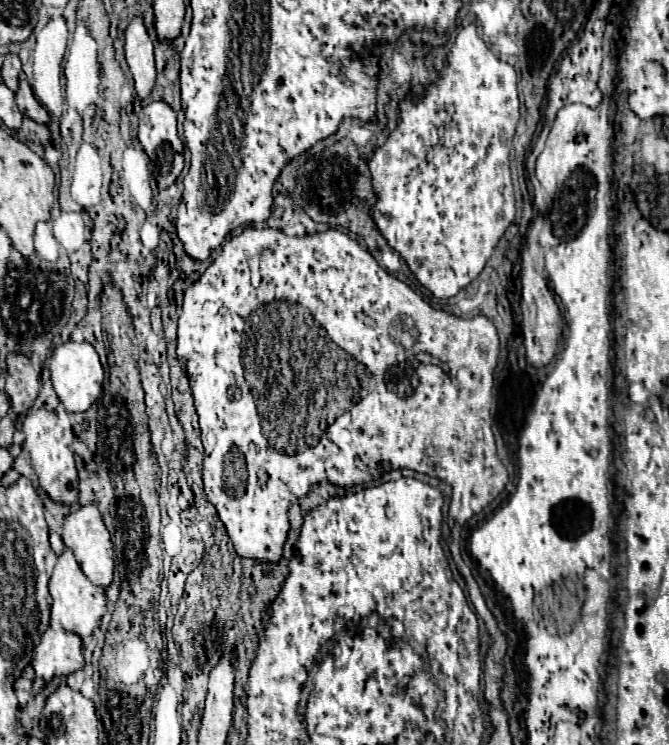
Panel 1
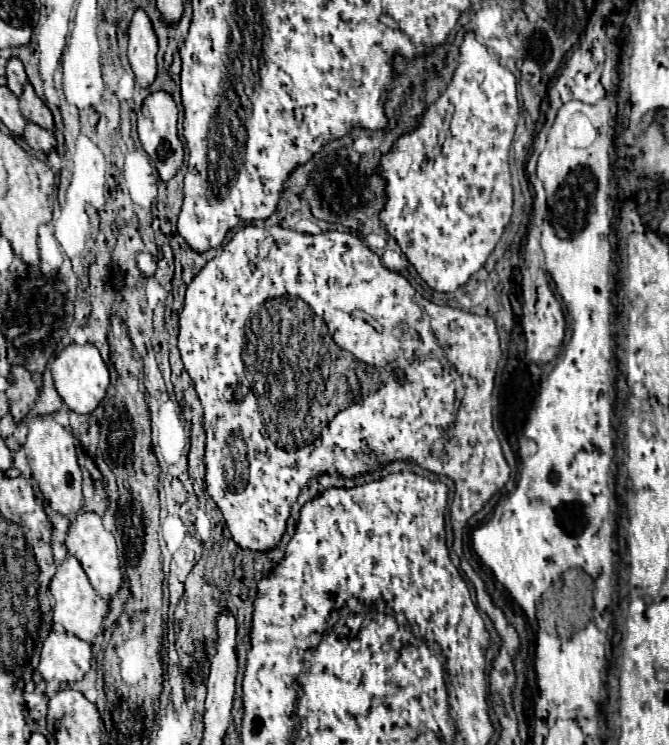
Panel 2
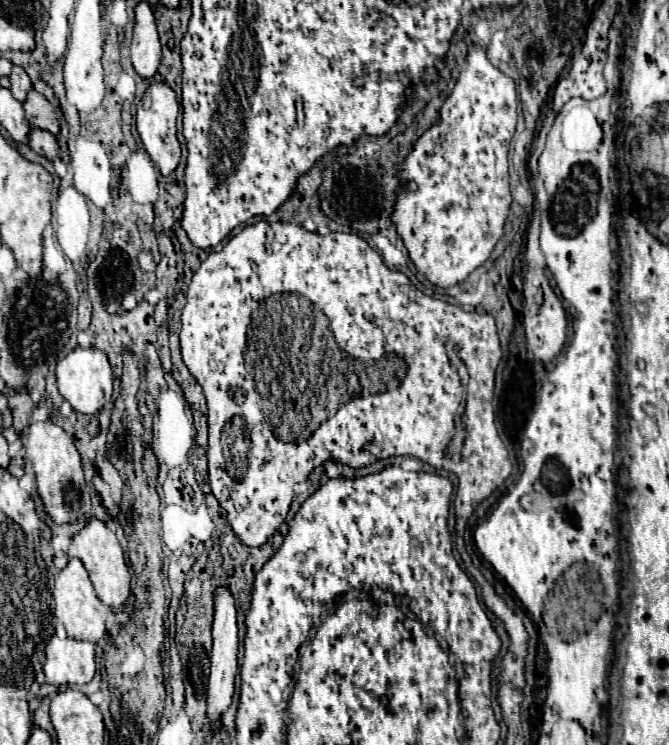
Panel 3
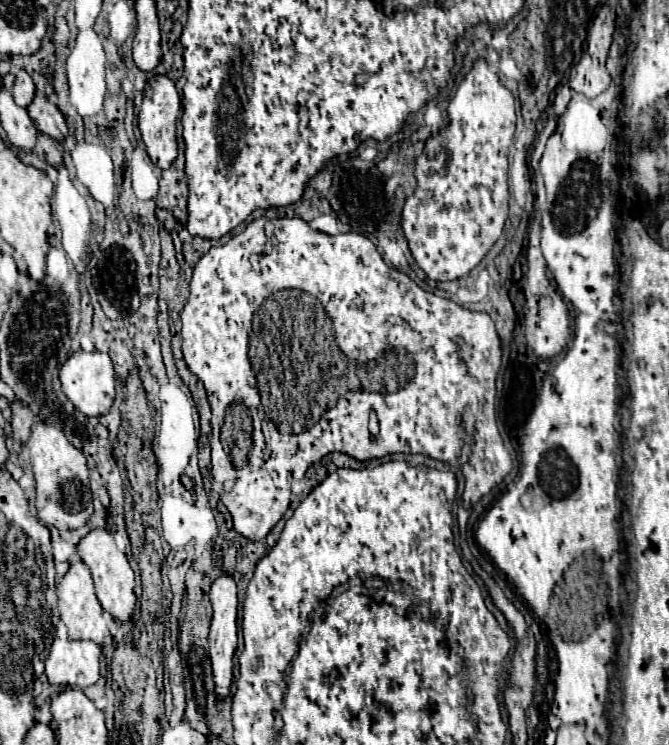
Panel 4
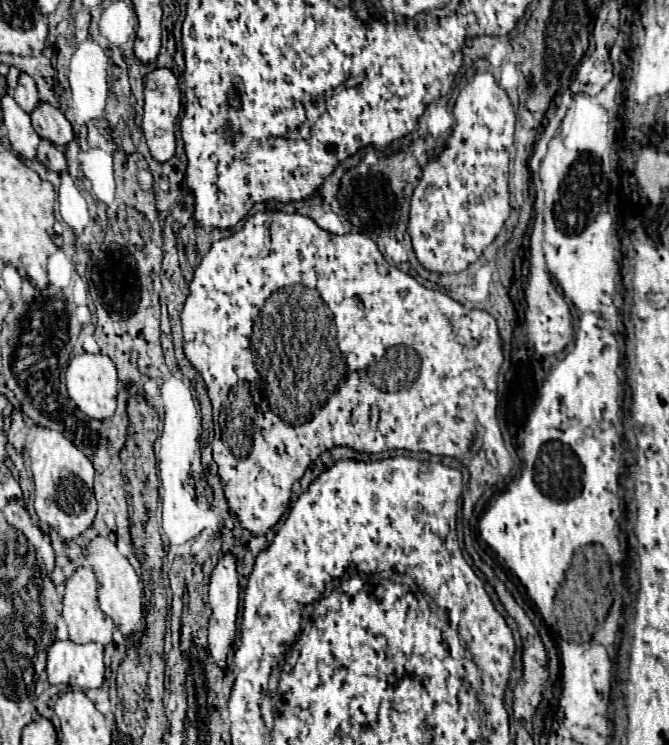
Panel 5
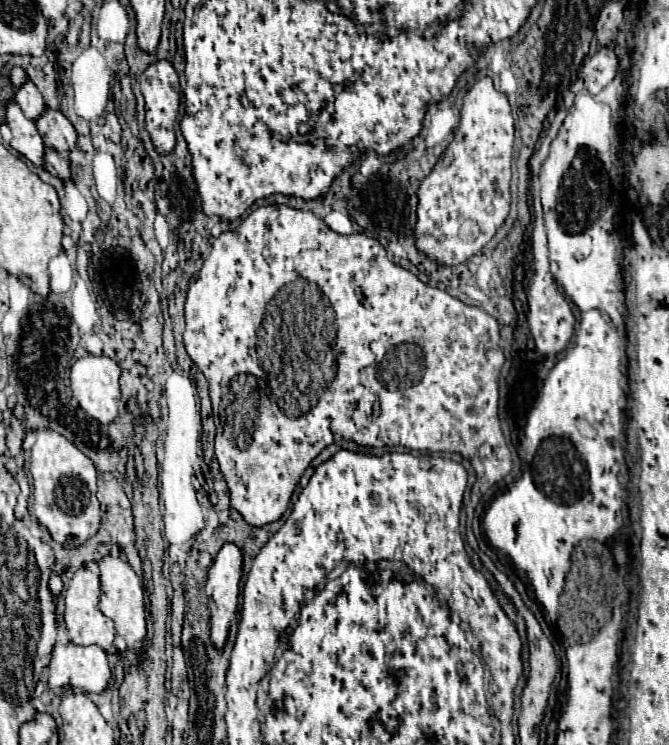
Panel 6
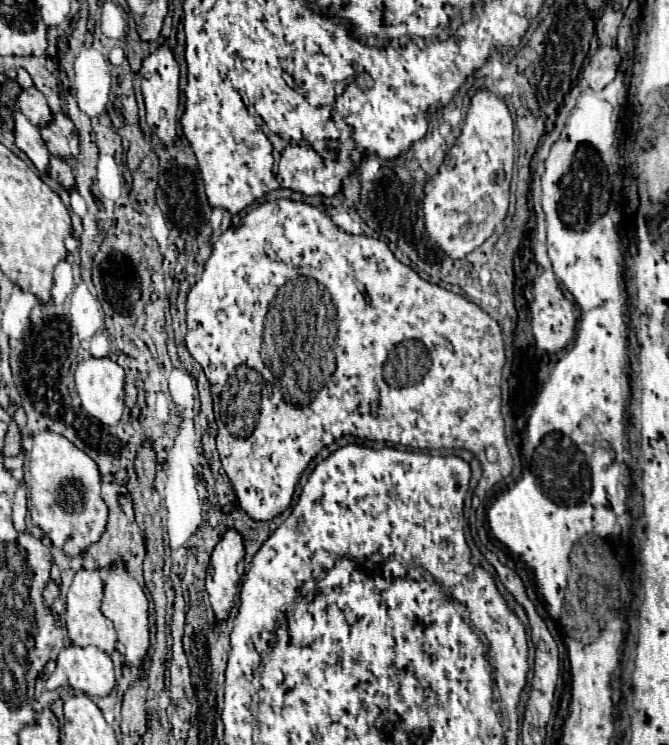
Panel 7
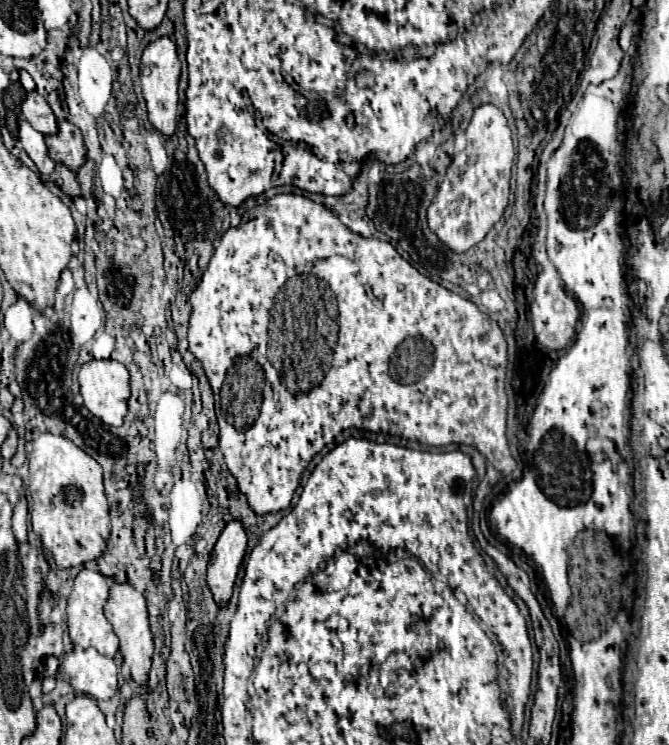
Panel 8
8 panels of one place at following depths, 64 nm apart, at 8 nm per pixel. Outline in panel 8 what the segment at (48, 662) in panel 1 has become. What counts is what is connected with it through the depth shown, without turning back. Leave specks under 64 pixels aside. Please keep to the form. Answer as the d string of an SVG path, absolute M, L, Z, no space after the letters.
M74 648L60 660L58 674L47 678L70 682L76 692L84 692L94 700L110 700L118 690L114 660L94 648Z

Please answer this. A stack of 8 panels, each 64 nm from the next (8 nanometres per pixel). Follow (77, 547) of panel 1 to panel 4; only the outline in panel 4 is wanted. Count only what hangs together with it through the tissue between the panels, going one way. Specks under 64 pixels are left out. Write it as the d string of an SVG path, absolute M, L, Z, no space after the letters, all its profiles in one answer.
M92 530L88 536L84 536L76 548L76 554L82 558L82 562L92 570L92 578L96 584L96 596L106 612L110 612L116 620L128 622L134 616L136 610L136 594L134 594L134 570L128 562L128 558L118 550L114 536L108 530Z

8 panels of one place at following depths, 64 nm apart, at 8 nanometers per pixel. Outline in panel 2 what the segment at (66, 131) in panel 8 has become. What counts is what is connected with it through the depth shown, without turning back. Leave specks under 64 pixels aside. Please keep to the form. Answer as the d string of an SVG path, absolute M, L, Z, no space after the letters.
M26 84L24 94L20 96L20 110L28 122L34 122L46 130L54 130L54 118L50 108L40 100L30 84Z

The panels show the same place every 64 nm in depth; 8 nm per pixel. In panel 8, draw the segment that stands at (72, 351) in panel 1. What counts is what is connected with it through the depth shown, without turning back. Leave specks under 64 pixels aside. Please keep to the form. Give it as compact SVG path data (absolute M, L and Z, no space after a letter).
M90 360L82 366L78 374L78 382L80 382L80 394L84 398L84 406L94 416L108 426L122 426L130 398L130 374L126 366L122 366L116 360Z

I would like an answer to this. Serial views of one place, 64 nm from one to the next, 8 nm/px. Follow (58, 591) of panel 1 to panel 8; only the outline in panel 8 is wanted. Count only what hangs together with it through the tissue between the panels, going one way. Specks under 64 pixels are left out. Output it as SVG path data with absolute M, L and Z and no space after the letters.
M82 568L76 576L74 590L68 596L68 630L74 646L80 648L96 648L100 654L114 658L118 652L118 636L114 634L110 622L104 616L104 604L108 602L108 580L98 570Z

